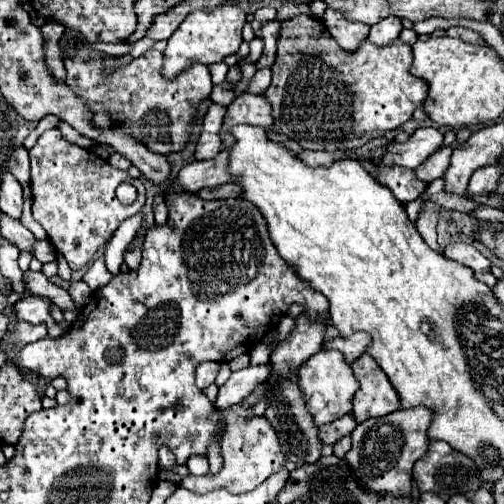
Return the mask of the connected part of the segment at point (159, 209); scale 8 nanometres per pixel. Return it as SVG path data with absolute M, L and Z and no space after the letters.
M160 193L156 195L156 199L154 199L154 219L156 219L156 225L164 225L166 221L168 221L168 209L166 209L166 205L162 203L162 197L160 197Z

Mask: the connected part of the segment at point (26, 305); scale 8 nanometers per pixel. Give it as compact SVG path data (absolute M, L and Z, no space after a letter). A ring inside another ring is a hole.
M26 295L22 301L16 303L18 307L18 319L28 323L44 323L48 329L54 325L52 319L52 301L48 297L40 295Z

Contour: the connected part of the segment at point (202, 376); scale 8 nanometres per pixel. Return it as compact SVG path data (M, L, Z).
M216 361L200 363L200 365L196 367L196 385L198 385L200 389L206 389L210 383L214 383L216 373L218 373L218 367L220 367L220 363L216 363Z

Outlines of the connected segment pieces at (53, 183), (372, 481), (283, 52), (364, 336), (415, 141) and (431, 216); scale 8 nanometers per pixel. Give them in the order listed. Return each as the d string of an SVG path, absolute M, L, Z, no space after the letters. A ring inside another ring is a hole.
M58 129L42 133L30 153L32 175L32 215L46 229L52 245L66 257L68 265L76 271L84 267L92 255L104 247L114 233L114 227L138 213L146 201L144 185L140 179L132 179L126 171L114 169L98 155L72 145L62 139ZM120 183L130 183L138 189L138 199L132 205L122 205L114 191Z
M426 405L412 409L398 409L384 417L370 417L352 431L352 449L346 455L358 483L370 487L370 491L386 491L392 495L408 495L412 487L414 461L428 453L428 427L434 419L434 411Z
M296 15L281 22L276 61L272 65L272 83L266 89L266 99L272 103L272 115L276 119L274 129L296 139L310 151L346 151L360 147L366 141L384 135L384 131L406 123L416 107L424 103L428 83L412 75L410 67L412 47L402 43L400 37L384 47L364 39L356 51L344 51L321 20L310 15Z
M358 331L354 333L352 337L336 337L336 339L330 339L322 345L322 349L338 349L346 355L346 361L354 363L362 353L366 353L366 349L370 347L372 343L372 337L364 331Z
M418 127L414 135L406 143L392 141L386 149L386 163L398 163L402 167L416 169L422 165L432 153L440 149L444 143L444 135L436 127Z
M424 201L424 211L416 221L416 229L422 235L422 239L428 243L428 247L442 251L436 243L436 223L440 219L440 207L434 201Z

